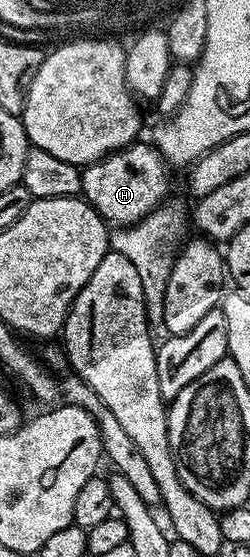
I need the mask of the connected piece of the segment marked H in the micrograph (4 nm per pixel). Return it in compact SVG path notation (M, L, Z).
M136 141L130 143L128 147L107 155L104 159L99 159L96 163L88 163L82 168L83 190L82 198L90 203L95 212L108 224L116 228L129 227L132 223L141 221L147 214L164 202L167 195L167 170L169 164L159 153L158 147L150 142Z

